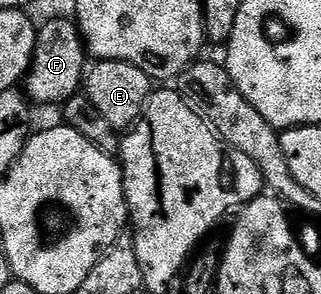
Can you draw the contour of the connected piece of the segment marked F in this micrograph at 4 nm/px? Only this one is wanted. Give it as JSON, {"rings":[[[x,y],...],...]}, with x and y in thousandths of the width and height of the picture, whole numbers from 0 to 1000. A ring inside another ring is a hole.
{"rings":[[[234,65],[150,68],[121,85],[100,224],[81,262],[81,323],[103,357],[196,357],[252,310],[268,259],[268,167],[249,133],[249,88]]]}

